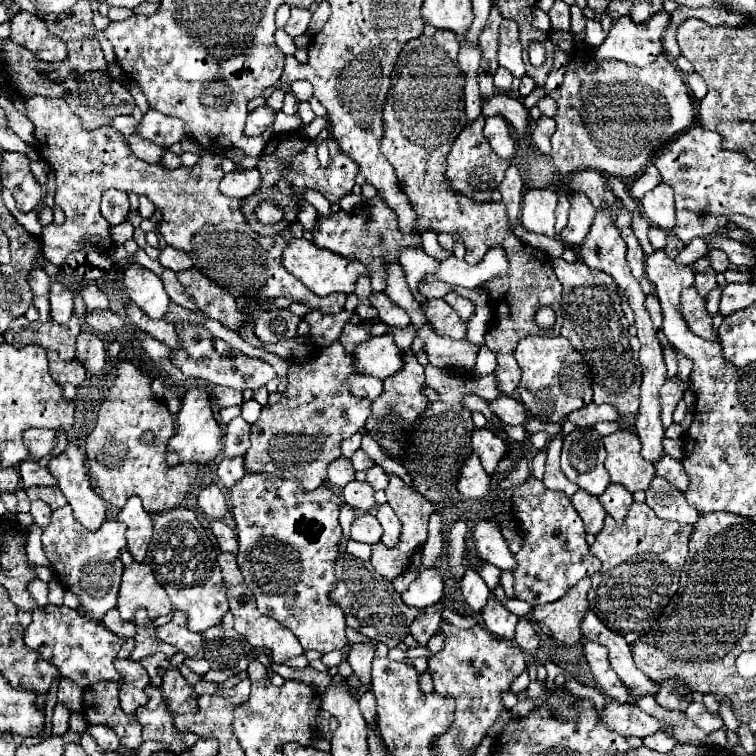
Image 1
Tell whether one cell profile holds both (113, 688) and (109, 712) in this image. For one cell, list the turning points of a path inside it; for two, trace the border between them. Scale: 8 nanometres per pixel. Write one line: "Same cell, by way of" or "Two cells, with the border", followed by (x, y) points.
Same cell, by way of (107, 700)

